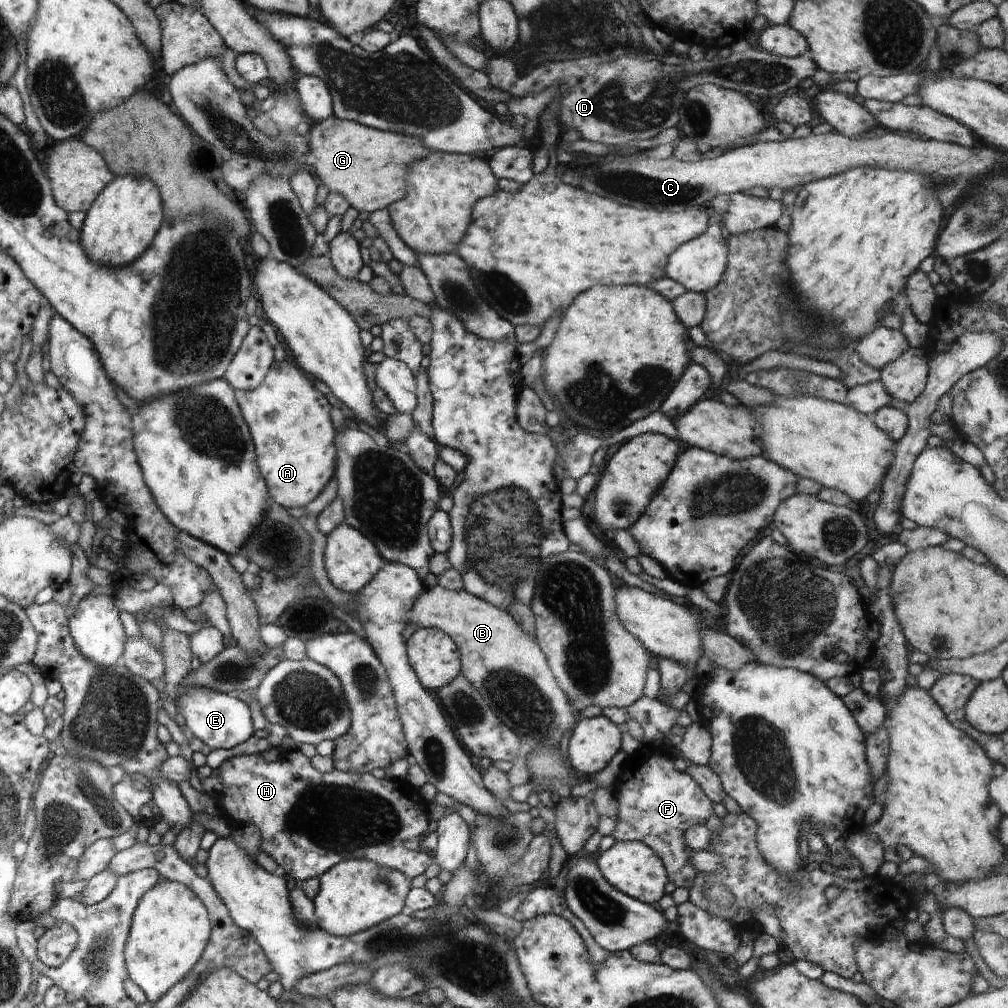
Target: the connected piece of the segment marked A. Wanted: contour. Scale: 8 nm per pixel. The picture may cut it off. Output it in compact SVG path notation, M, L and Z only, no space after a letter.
M286 357L282 361L274 361L264 380L256 388L248 392L236 391L236 398L240 412L248 425L253 443L255 444L256 460L262 478L268 484L270 500L284 508L305 508L312 502L324 486L335 475L336 448L334 448L334 426L328 418L330 402L324 394L318 391L314 382L304 376L302 370L288 362Z

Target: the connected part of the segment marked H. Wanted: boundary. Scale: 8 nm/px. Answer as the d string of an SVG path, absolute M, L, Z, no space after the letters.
M298 748L282 750L273 762L258 755L241 755L221 765L219 776L224 792L216 798L219 816L232 825L244 822L254 824L260 832L260 838L263 838L260 840L260 849L263 848L264 854L268 854L280 868L284 868L284 877L291 884L319 878L346 859L366 859L399 870L410 879L424 874L434 861L433 852L418 843L430 826L428 802L422 797L420 789L406 778L378 779L372 773L336 769L332 772L318 772Z

